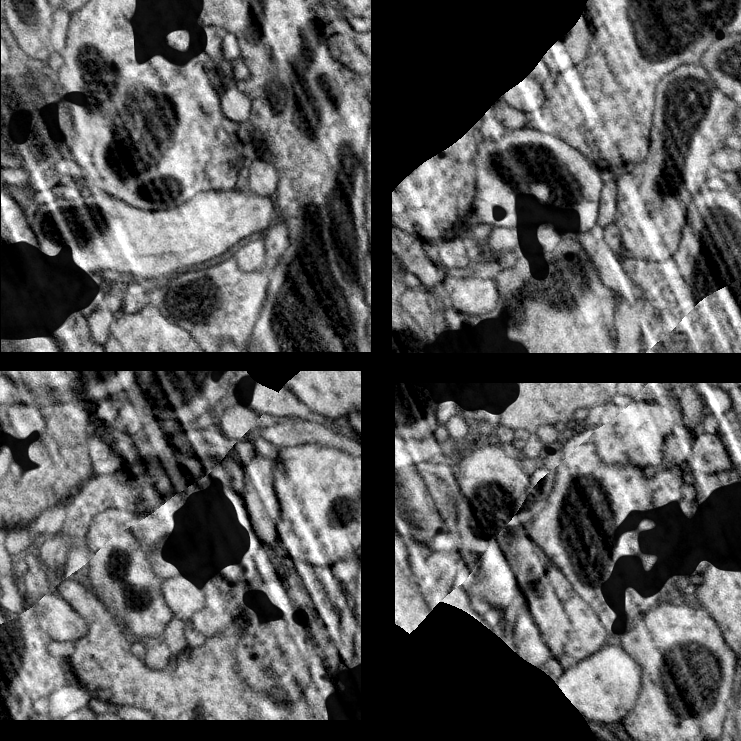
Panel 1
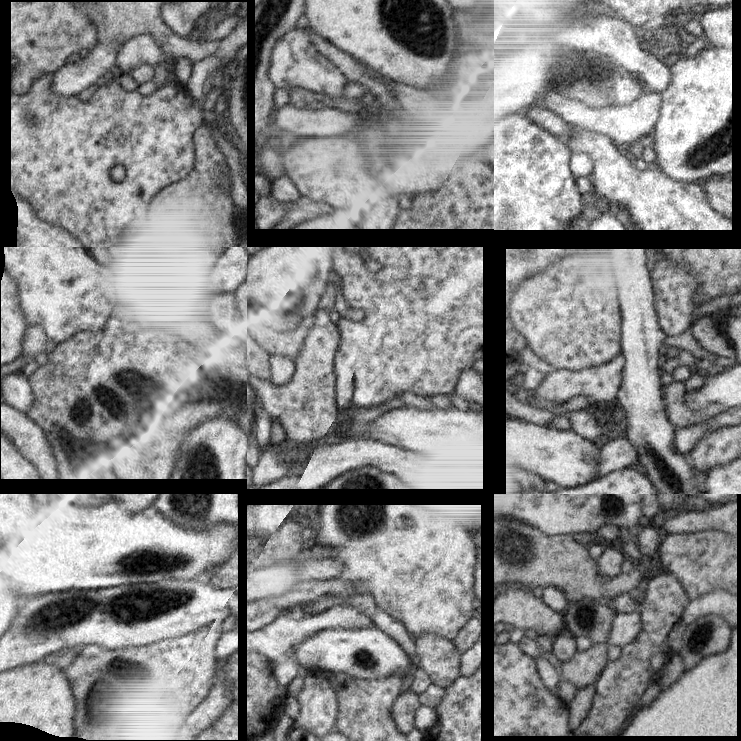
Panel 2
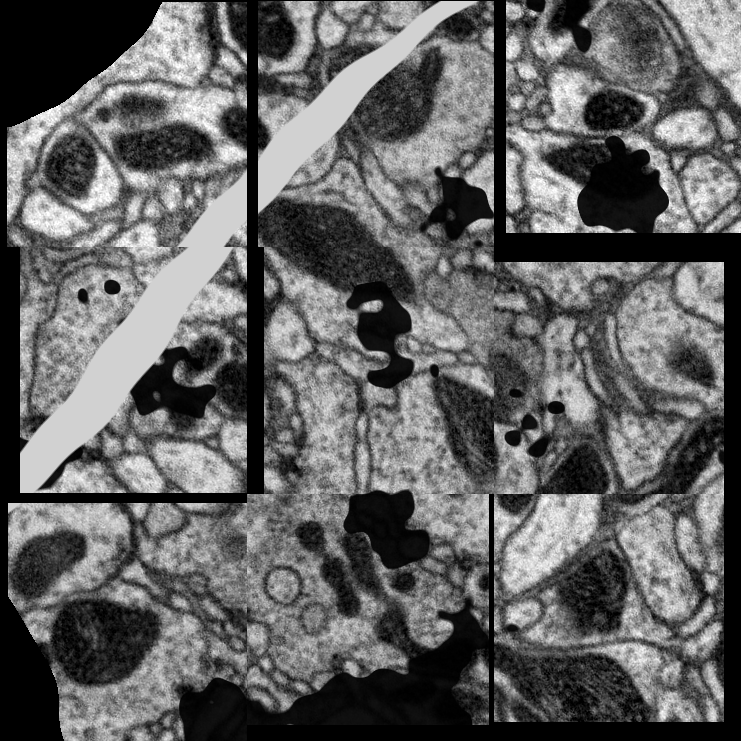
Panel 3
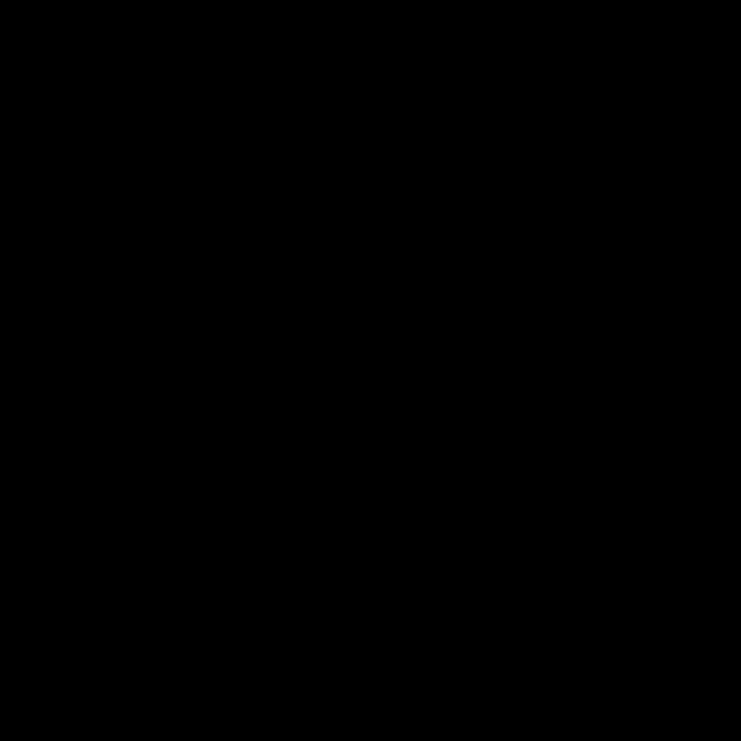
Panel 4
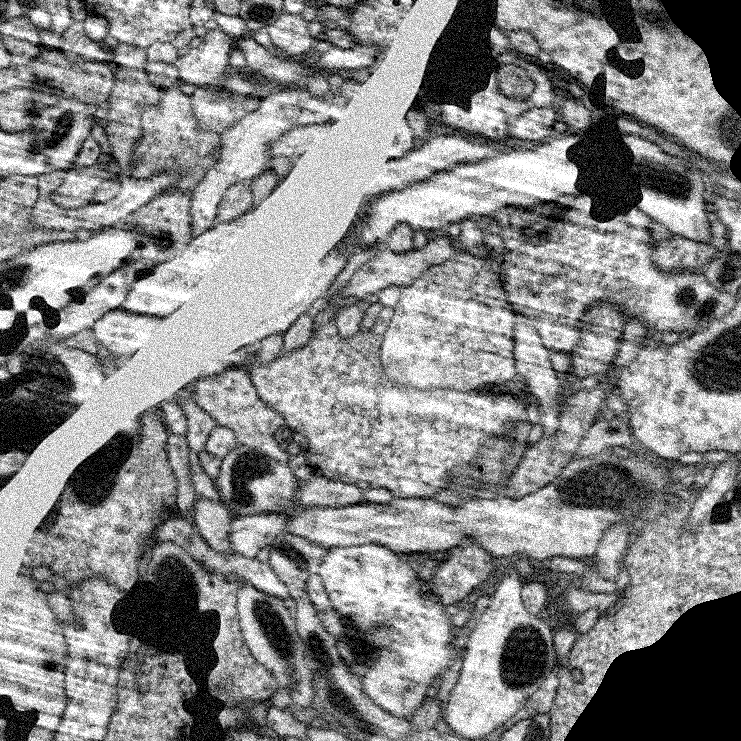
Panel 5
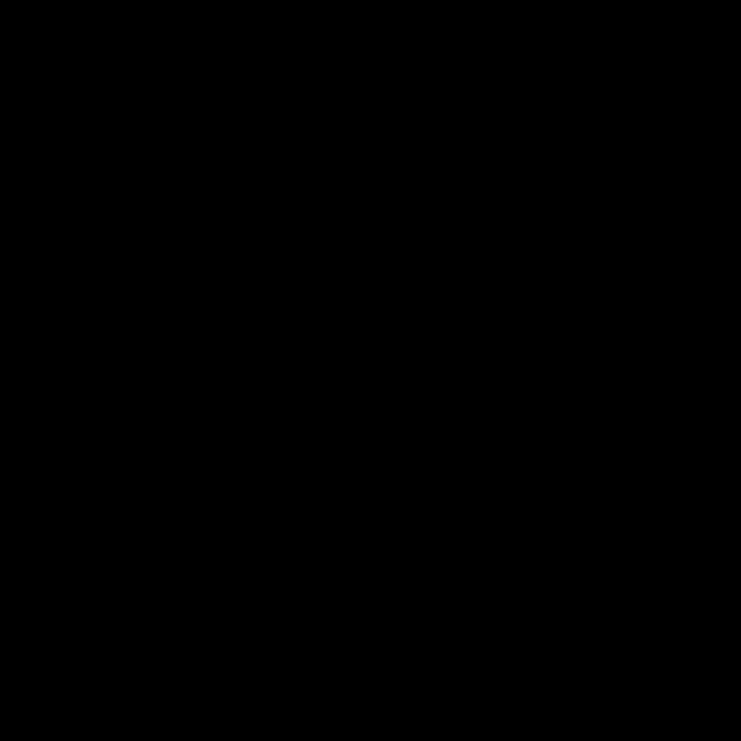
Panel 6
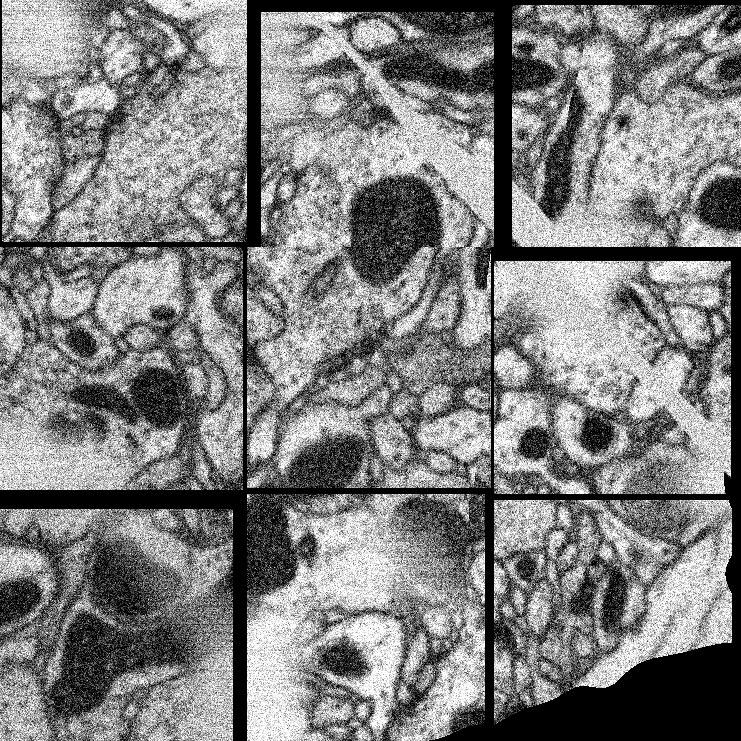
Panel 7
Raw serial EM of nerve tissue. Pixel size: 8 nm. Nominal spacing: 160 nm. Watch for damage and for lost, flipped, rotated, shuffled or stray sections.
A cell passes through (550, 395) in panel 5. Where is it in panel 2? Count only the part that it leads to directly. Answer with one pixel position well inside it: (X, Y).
(672, 474)

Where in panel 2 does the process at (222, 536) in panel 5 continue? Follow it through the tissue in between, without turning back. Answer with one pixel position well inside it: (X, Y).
(224, 316)

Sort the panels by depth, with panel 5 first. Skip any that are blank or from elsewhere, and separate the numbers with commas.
5, 2, 7, 3, 1

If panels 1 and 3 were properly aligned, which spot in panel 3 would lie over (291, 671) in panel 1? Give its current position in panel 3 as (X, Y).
(244, 561)

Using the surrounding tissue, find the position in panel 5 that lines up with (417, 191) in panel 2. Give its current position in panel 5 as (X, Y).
(401, 505)

